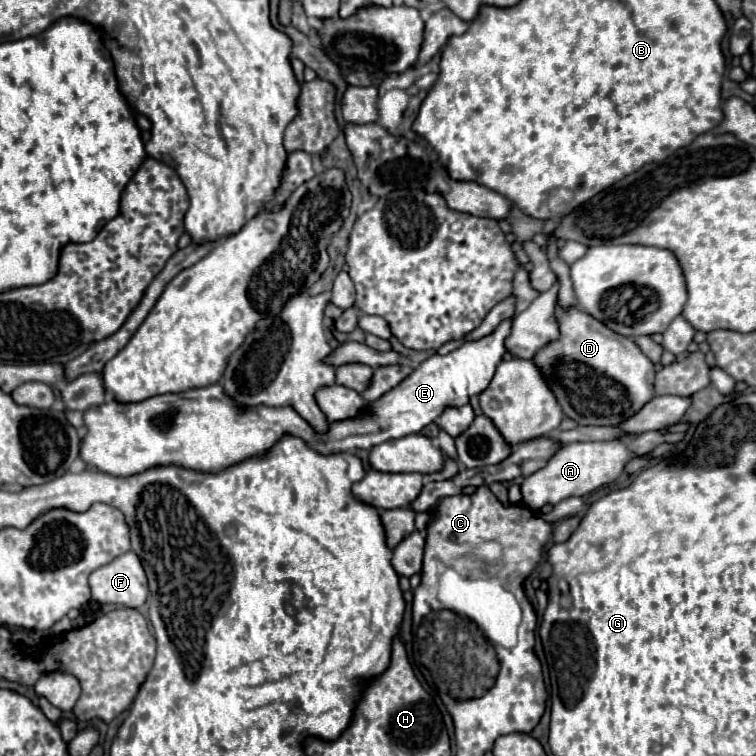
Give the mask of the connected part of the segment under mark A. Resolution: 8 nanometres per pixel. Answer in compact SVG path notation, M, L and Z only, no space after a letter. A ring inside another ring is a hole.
M621 440L613 442L573 442L573 444L563 444L555 456L547 462L545 468L539 472L527 476L521 484L523 492L523 502L531 510L539 510L545 504L557 504L569 496L585 496L613 480L617 480L625 464L631 460L631 450Z

